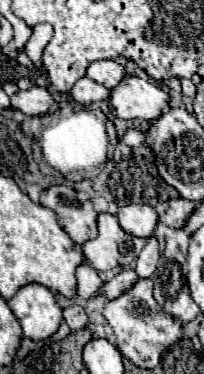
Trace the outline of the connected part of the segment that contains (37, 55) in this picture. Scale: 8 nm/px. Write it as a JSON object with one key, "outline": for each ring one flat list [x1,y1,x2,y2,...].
{"outline":[[40,23,32,28,32,34,25,45,25,51,36,66,42,66,42,52,46,48,46,44,50,42,52,35,53,27,49,23]]}

